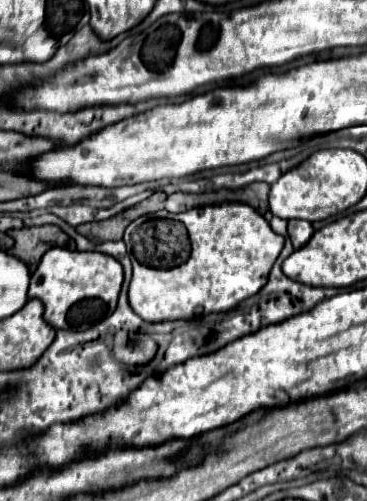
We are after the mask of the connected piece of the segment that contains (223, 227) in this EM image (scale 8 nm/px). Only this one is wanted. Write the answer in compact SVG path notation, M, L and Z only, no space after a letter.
M245 203L205 205L177 213L177 219L185 223L191 239L191 257L185 265L153 269L133 261L129 305L149 323L195 319L233 309L265 285L269 269L285 243L283 235L277 235L265 217Z

